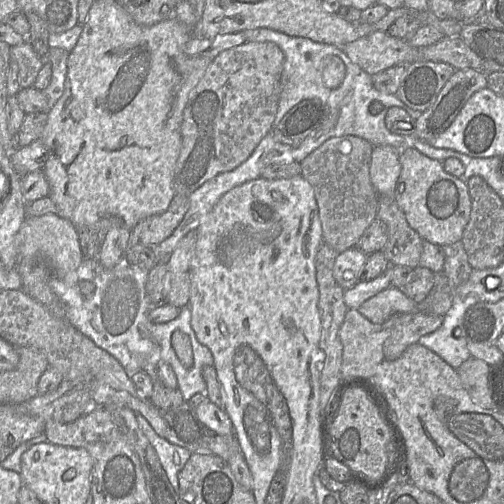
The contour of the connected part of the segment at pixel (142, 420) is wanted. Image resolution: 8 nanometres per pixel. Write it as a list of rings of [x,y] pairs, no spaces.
[[[136,414],[136,420],[143,433],[149,439],[151,445],[156,450],[169,481],[171,482],[176,493],[178,493],[178,473],[183,469],[192,452],[160,437],[143,415]]]

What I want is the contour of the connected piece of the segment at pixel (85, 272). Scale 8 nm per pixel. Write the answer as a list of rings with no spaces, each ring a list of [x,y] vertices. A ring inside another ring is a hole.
[[[96,258],[83,259],[76,270],[69,272],[62,279],[51,276],[48,284],[51,290],[64,302],[66,306],[66,320],[83,335],[90,338],[98,347],[112,355],[128,374],[144,371],[146,365],[154,365],[159,361],[163,361],[172,367],[184,401],[188,401],[197,393],[206,395],[207,386],[202,376],[202,368],[204,366],[214,365],[213,355],[208,347],[197,340],[191,327],[191,310],[188,305],[183,306],[180,309],[180,314],[171,321],[153,323],[149,319],[148,314],[153,304],[149,300],[145,289],[148,273],[149,271],[147,269],[130,264],[126,259],[110,269],[102,266]],[[81,282],[91,282],[94,285],[93,292],[88,295],[83,295],[80,291]],[[175,330],[180,330],[189,337],[194,358],[194,364],[190,368],[186,368],[181,364],[172,347],[171,336]]]

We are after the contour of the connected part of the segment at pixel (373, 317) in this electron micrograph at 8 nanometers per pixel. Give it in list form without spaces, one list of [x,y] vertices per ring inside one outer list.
[[[389,286],[364,301],[358,311],[372,323],[383,323],[390,317],[413,312],[417,305],[402,289]]]

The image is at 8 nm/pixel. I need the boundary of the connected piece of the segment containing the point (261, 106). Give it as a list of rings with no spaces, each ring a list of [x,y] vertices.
[[[245,42],[222,51],[213,59],[191,91],[183,112],[182,146],[173,180],[176,194],[189,197],[206,181],[235,169],[249,158],[260,141],[272,130],[279,106],[284,60],[284,53],[273,42]]]

